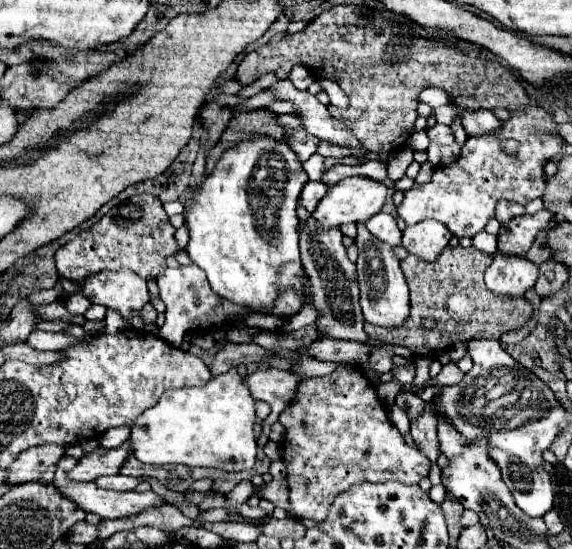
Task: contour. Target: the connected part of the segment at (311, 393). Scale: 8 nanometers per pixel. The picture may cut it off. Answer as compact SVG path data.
M338 363L334 373L330 375L302 379L298 383L294 399L280 413L280 423L286 427L282 459L286 461L286 479L290 485L290 513L298 519L324 521L334 497L354 483L400 481L404 485L412 485L426 477L432 465L430 461L426 461L426 455L420 453L420 449L410 447L404 441L404 437L392 425L372 383L360 369L350 363Z

